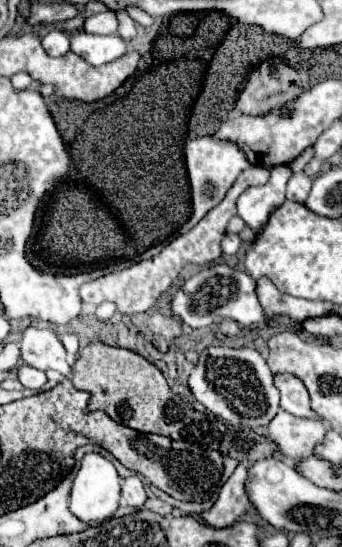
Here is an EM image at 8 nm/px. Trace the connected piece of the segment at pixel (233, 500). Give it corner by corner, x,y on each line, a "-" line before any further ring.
245,464
237,466
237,470
231,474
231,478
223,484
215,506
203,514
203,518
209,526
227,528
233,522
237,522
239,516
243,516
245,512
249,512
253,508
251,500
247,498
247,490
245,490
247,470
249,468

